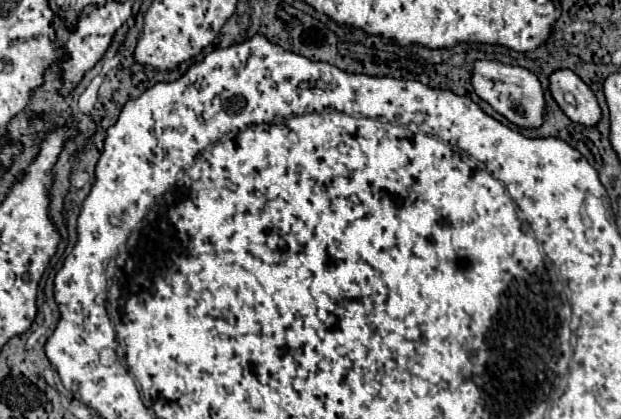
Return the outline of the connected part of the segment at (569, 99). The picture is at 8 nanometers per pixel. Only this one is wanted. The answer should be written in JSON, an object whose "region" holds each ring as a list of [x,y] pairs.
{"region":[[[559,68],[549,76],[549,90],[559,108],[583,126],[595,126],[601,118],[601,108],[593,90],[569,68]]]}

